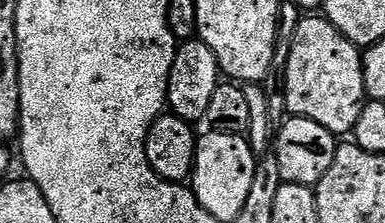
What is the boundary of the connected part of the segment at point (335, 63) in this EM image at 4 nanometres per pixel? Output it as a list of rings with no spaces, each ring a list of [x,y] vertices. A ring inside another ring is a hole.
[[[324,16],[302,17],[295,28],[291,56],[287,60],[285,91],[290,115],[323,124],[334,136],[352,135],[366,101],[363,88],[362,51],[339,33]]]

